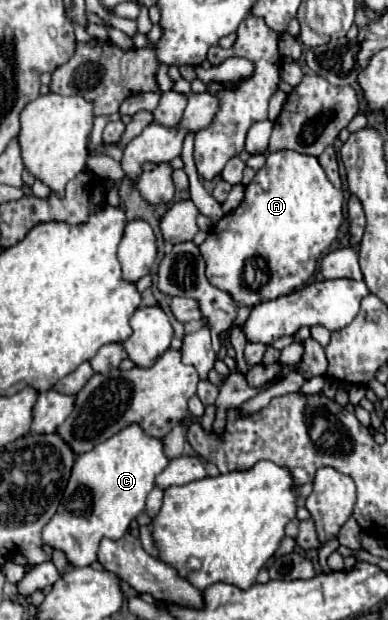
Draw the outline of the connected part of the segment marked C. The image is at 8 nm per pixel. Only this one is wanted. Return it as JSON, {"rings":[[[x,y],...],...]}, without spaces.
{"rings":[[[136,423],[128,425],[126,429],[118,431],[110,439],[106,439],[104,443],[96,445],[92,451],[82,453],[82,455],[76,457],[72,475],[70,475],[68,485],[66,485],[66,493],[70,493],[68,495],[68,509],[60,507],[58,513],[44,525],[42,539],[48,545],[58,547],[64,553],[68,553],[68,561],[72,565],[76,565],[76,567],[86,567],[86,565],[94,563],[94,557],[96,557],[100,541],[104,537],[108,537],[108,539],[120,539],[120,537],[124,537],[124,533],[128,531],[130,523],[144,511],[146,497],[154,489],[154,479],[156,479],[156,475],[166,465],[168,465],[168,457],[164,453],[162,439],[150,437]]]}

